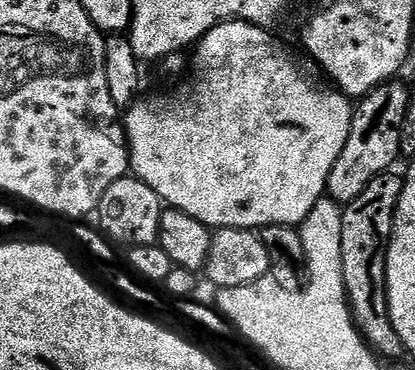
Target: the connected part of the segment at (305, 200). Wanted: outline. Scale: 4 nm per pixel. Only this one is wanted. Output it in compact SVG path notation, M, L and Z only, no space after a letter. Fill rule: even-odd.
M223 20L218 26L211 28L200 43L195 45L191 53L192 60L190 56L190 71L179 81L181 84L173 90L172 96L145 95L127 109L122 120L124 135L128 137L131 175L146 182L146 186L150 186L150 190L154 190L154 194L158 194L160 201L167 207L182 210L190 214L190 218L198 218L198 222L213 230L218 228L261 230L272 224L303 225L308 220L310 210L314 210L316 203L325 195L330 170L334 170L334 162L338 162L338 154L342 154L346 138L350 138L353 101L339 88L329 83L318 71L315 63L307 59L299 60L294 53L288 52L287 46L282 41L275 40L268 32L271 31L267 27L252 24L248 20Z

